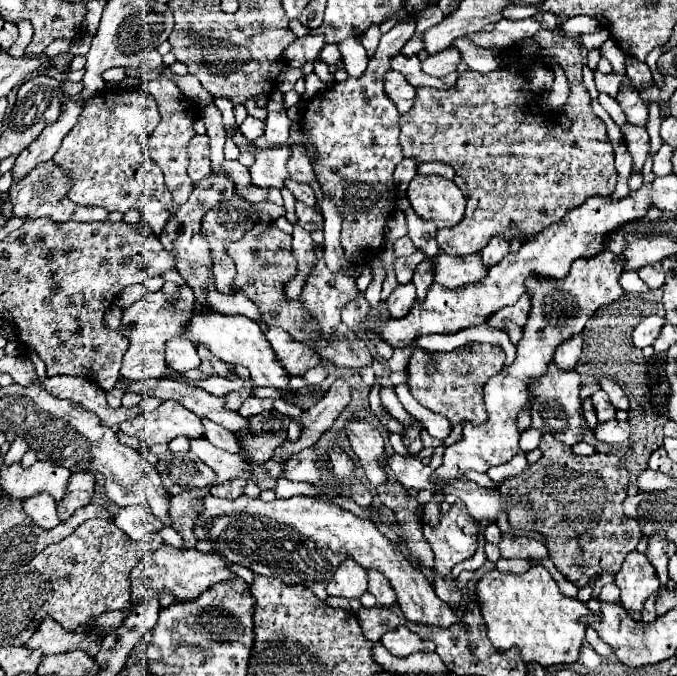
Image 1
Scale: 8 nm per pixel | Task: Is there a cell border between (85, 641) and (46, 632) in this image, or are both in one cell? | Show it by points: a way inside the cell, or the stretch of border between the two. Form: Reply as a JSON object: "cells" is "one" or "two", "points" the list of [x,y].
{"cells":"one","points":[[66,641]]}

